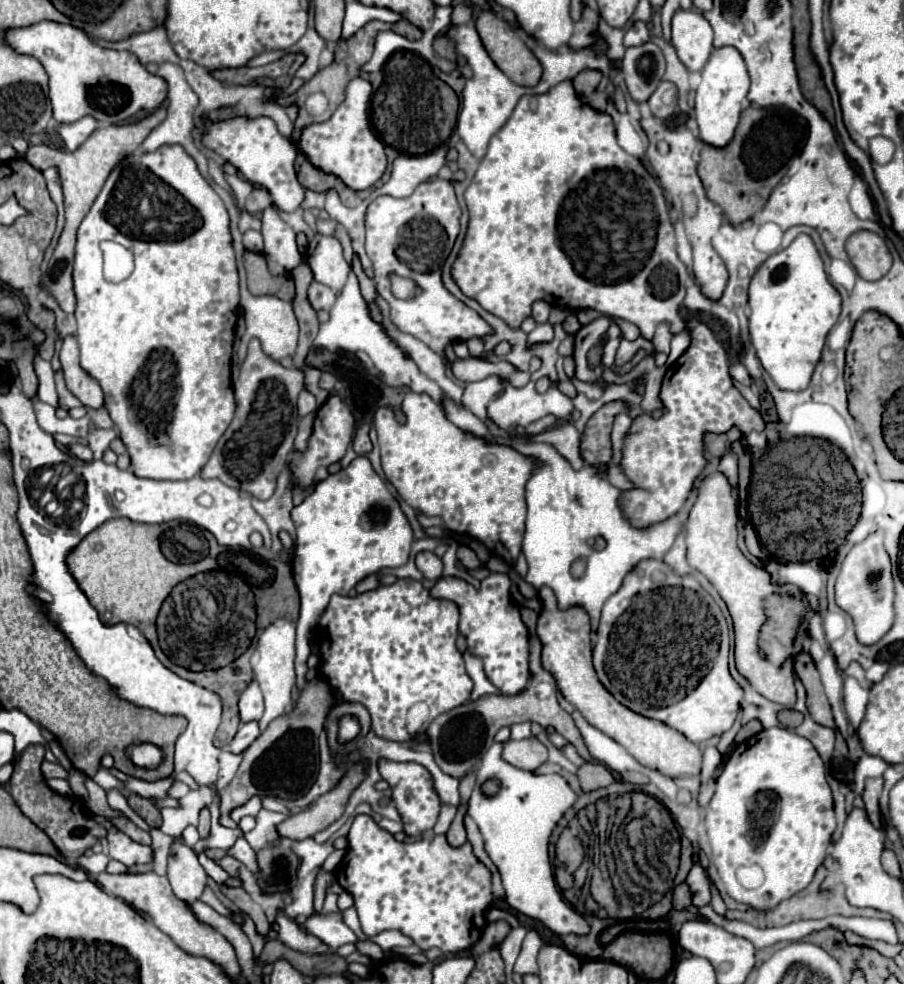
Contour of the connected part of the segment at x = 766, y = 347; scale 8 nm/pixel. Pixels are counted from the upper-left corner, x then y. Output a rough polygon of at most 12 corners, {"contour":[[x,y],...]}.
{"contour":[[814,241],[750,281],[748,329],[778,389],[802,391],[840,315]]}

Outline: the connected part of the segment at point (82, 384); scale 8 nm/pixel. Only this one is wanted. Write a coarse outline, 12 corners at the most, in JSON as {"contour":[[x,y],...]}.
{"contour":[[66,337],[60,363],[66,387],[88,409],[104,405],[100,385],[80,367],[78,343]]}

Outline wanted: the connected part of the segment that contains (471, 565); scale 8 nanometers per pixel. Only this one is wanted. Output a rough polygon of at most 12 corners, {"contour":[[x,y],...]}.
{"contour":[[460,545],[458,559],[466,569],[480,569],[480,559],[472,549]]}

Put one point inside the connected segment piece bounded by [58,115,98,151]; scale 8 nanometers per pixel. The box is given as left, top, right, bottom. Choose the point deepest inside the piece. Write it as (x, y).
(74, 134)

